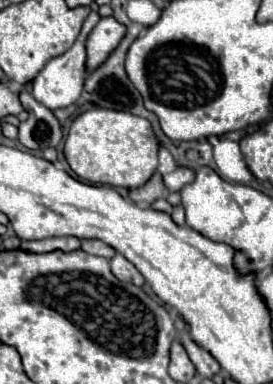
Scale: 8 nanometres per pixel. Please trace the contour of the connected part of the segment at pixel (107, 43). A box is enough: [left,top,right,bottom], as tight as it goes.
[86,17,126,71]

